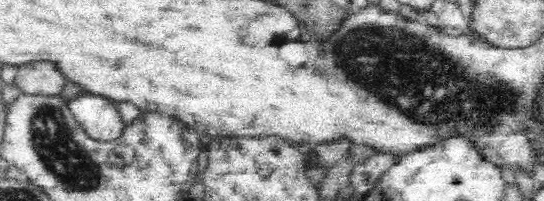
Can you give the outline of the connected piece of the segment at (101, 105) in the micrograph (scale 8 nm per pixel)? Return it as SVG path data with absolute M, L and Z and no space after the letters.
M83 92L67 103L75 120L92 139L112 141L122 135L125 125L115 103L108 98Z

